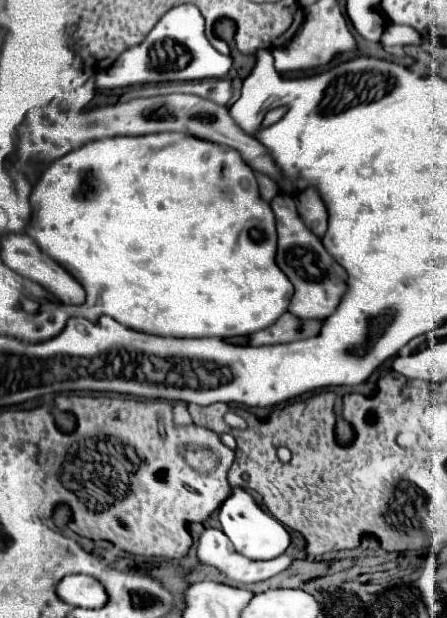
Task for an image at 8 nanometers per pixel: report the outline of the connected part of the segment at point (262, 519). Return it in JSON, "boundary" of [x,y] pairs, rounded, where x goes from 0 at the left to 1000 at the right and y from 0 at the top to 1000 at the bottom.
{"boundary":[[[523,788],[519,801],[497,814],[492,846],[497,846],[497,859],[510,866],[523,888],[537,898],[550,898],[555,905],[613,905],[631,898],[653,879],[644,856],[622,840],[591,830],[573,817],[568,804],[550,791],[537,791],[537,788]]]}

